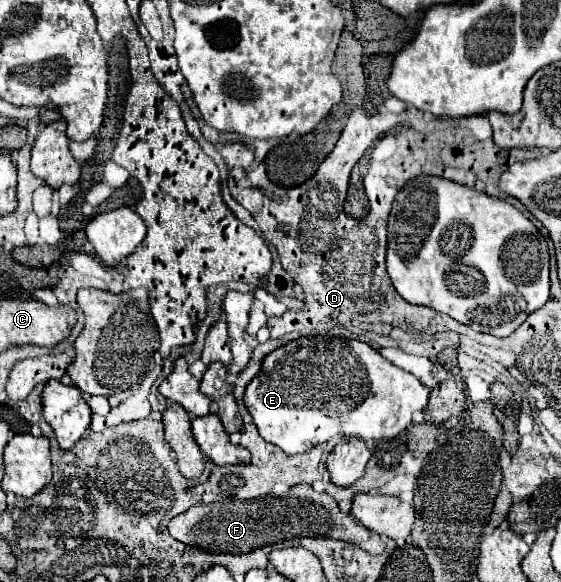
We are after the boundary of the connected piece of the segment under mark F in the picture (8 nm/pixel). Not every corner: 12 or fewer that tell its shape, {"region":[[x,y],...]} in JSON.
{"region":[[298,484],[280,497],[194,505],[176,541],[242,555],[318,535],[384,551],[334,497]]}

